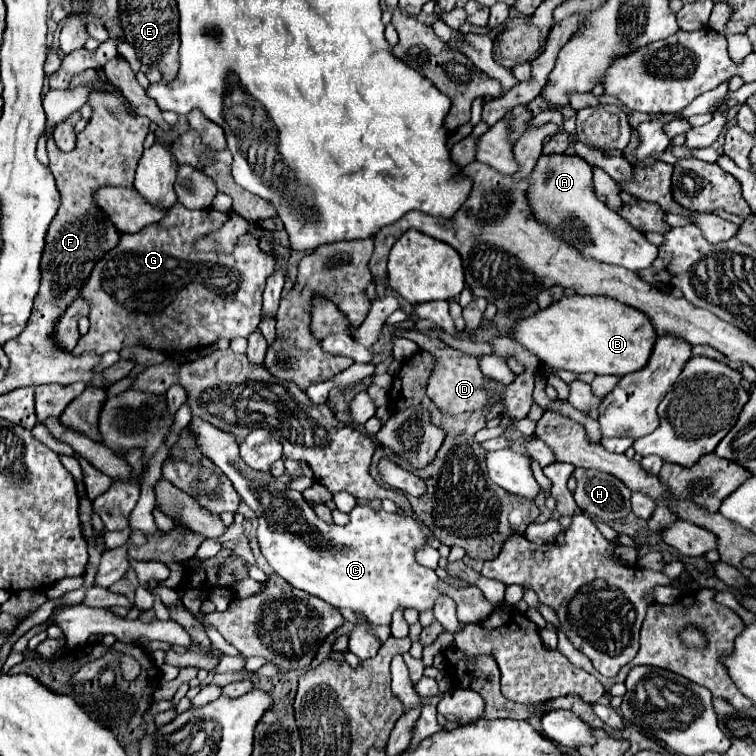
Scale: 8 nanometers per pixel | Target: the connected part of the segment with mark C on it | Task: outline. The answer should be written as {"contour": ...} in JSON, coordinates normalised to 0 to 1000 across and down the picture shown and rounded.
{"contour":[[[254,554],[251,562],[259,573],[262,591],[299,626],[320,663],[339,676],[347,734],[386,776],[423,790],[444,806],[476,808],[495,827],[516,827],[524,806],[550,806],[553,811],[569,808],[579,790],[587,787],[579,779],[582,763],[577,755],[550,742],[550,729],[566,721],[566,710],[548,684],[532,676],[513,679],[508,673],[492,673],[489,668],[471,668],[463,676],[460,694],[431,692],[418,684],[399,652],[378,647],[373,634],[325,618],[317,610],[312,578],[267,554]]]}

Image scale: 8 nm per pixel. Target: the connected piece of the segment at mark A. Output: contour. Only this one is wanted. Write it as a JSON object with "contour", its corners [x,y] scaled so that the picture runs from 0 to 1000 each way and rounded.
{"contour":[[[714,205],[698,234],[696,261],[706,287],[735,313],[743,313],[743,319],[762,327],[765,335],[772,335],[772,340],[783,340],[786,345],[799,345],[804,351],[820,351],[833,358],[854,356],[868,343],[868,324],[857,321],[847,306],[788,263],[783,221],[765,205]]]}

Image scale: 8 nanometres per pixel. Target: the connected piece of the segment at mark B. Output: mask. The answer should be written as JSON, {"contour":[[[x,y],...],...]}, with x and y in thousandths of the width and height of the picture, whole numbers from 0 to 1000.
{"contour":[[[746,390],[743,396],[733,398],[725,409],[714,409],[701,419],[685,422],[675,435],[675,446],[730,488],[749,488],[759,493],[783,491],[788,496],[815,496],[815,499],[849,488],[868,451],[862,427],[857,425],[857,419],[852,419],[852,414],[804,393],[770,393],[770,390],[757,390],[757,393]]]}

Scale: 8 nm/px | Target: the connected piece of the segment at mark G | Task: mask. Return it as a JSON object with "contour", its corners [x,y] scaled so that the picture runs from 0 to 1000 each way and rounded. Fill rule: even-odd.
{"contour":[[[230,269],[217,290],[212,290],[209,295],[201,295],[196,300],[190,300],[188,306],[177,308],[177,311],[159,311],[159,319],[153,324],[153,329],[143,332],[132,345],[127,345],[127,356],[122,356],[116,372],[111,374],[111,382],[106,382],[106,396],[114,396],[119,401],[119,414],[116,414],[116,422],[119,422],[119,435],[114,443],[108,443],[101,454],[101,459],[95,462],[98,470],[106,470],[108,467],[108,456],[114,464],[127,464],[132,470],[138,470],[140,464],[159,464],[161,459],[172,459],[172,456],[190,456],[190,459],[198,459],[198,462],[212,462],[212,464],[222,464],[225,459],[230,462],[249,462],[249,459],[257,459],[257,462],[267,462],[272,456],[278,456],[280,451],[291,448],[291,446],[299,446],[299,448],[310,448],[310,446],[328,446],[331,440],[336,440],[341,435],[341,427],[344,427],[344,409],[347,409],[347,388],[349,388],[349,380],[352,380],[352,369],[365,361],[365,345],[360,337],[349,335],[344,327],[341,327],[341,316],[336,316],[333,311],[323,311],[317,313],[310,335],[304,337],[294,337],[294,335],[259,335],[254,329],[257,319],[270,311],[270,308],[278,308],[278,306],[286,306],[288,300],[294,300],[299,292],[299,284],[296,282],[288,282],[283,276],[262,276],[262,279],[251,279],[246,276],[243,271],[238,269]]]}

